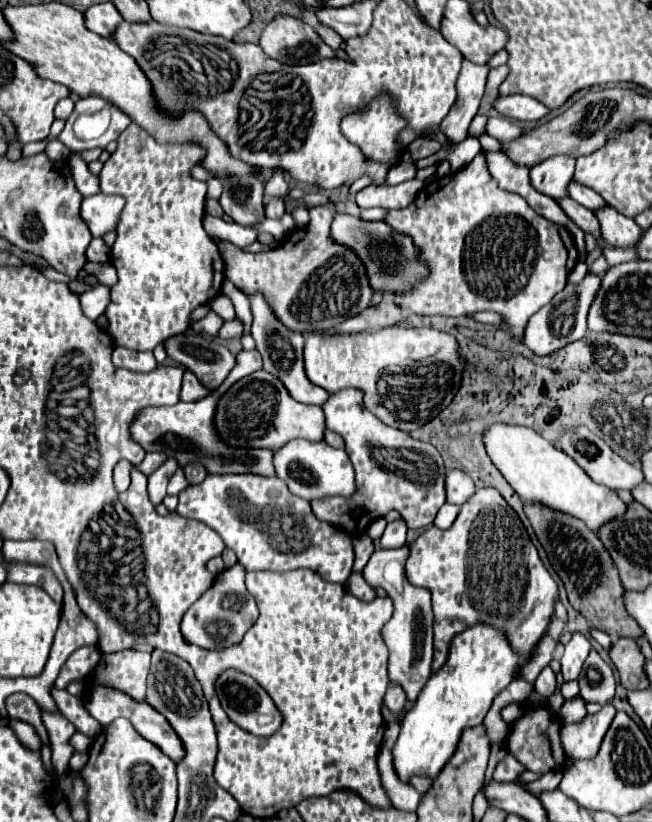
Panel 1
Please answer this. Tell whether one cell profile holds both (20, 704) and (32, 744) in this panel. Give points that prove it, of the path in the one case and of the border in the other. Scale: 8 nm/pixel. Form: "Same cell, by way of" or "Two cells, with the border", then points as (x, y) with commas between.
Two cells, with the border (8, 720), (21, 720), (21, 722), (26, 722), (27, 724), (30, 724), (35, 729), (35, 732), (37, 733), (37, 736), (40, 738), (42, 744)

